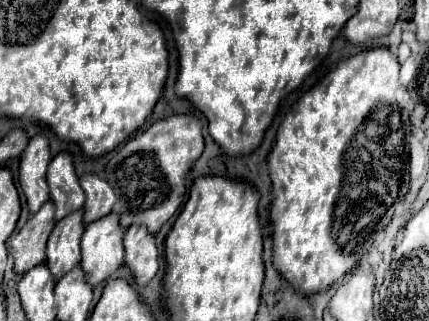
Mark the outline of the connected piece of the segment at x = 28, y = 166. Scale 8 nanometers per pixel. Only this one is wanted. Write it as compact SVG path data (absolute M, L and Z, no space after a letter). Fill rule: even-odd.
M38 133L30 139L28 147L24 149L24 153L20 155L20 187L28 197L28 205L30 205L30 213L36 213L48 199L50 199L50 191L48 191L48 183L46 183L46 169L50 163L52 155L50 155L50 147L48 147L48 139Z

